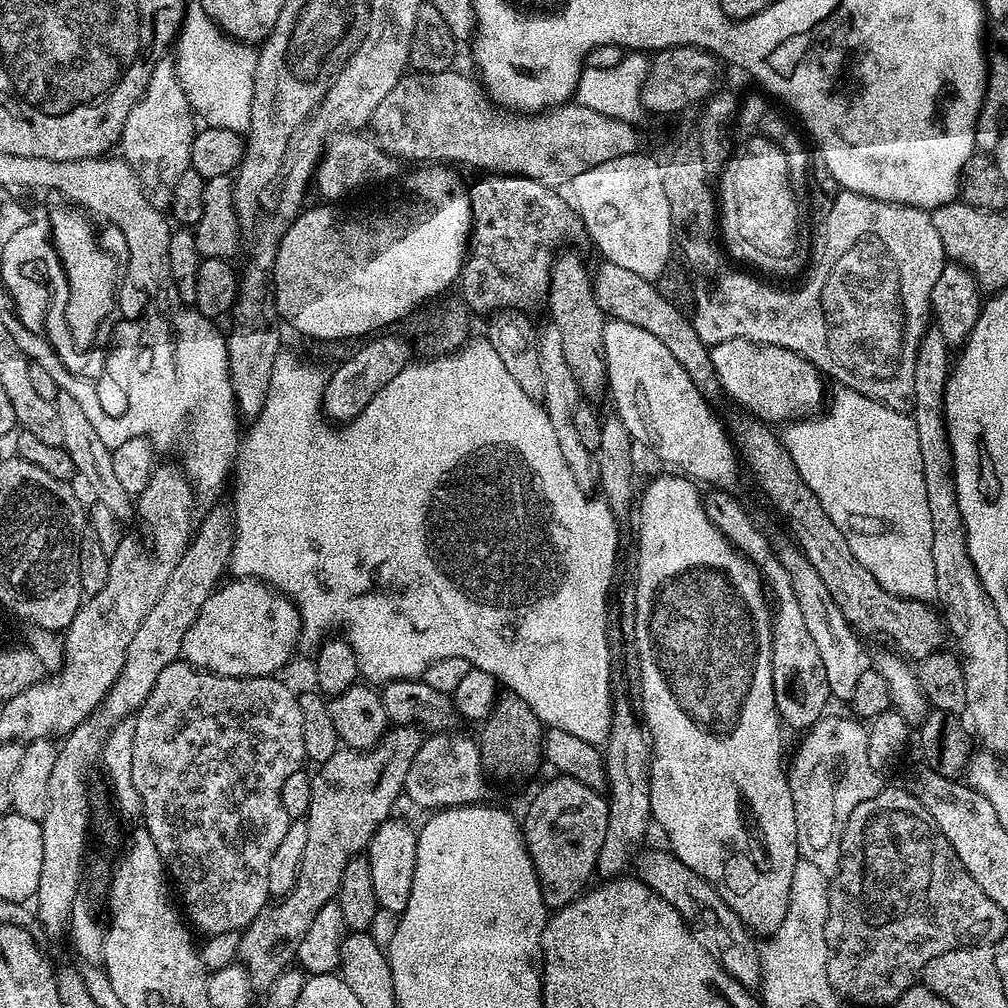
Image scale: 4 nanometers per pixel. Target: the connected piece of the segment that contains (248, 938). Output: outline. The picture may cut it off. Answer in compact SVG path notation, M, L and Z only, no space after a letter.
M415 724L392 726L375 748L356 751L341 746L311 773L306 850L302 850L298 878L286 895L264 908L258 918L239 933L237 957L252 979L253 989L267 990L278 974L296 960L298 946L302 938L306 938L306 930L310 930L318 910L337 899L346 864L367 849L369 842L383 829L380 827L391 814L396 799L401 799L406 774L410 774L410 762L414 762L414 754L418 754L425 739L425 733Z

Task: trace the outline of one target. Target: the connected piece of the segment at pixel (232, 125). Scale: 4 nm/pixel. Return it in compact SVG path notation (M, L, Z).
M198 2L187 5L174 52L175 48L176 77L186 90L193 113L201 121L204 119L207 127L247 133L250 126L250 98L254 98L257 49L251 44L241 44L239 40L225 36Z

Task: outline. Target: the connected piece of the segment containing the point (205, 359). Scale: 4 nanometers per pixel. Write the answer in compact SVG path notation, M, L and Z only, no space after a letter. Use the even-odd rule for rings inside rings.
M177 310L172 316L152 316L152 320L148 320L148 328L144 328L144 344L152 344L152 348L176 348L176 360L168 360L172 352L164 352L164 366L159 373L164 383L164 396L148 380L140 385L125 383L124 396L132 400L132 408L113 414L102 410L102 402L93 399L90 403L89 381L79 380L76 395L71 398L78 402L78 406L87 408L90 423L94 430L98 430L98 438L102 438L110 449L126 442L126 438L139 436L147 436L156 446L168 444L179 434L192 407L200 404L200 424L194 425L188 436L182 467L201 497L218 491L227 482L232 463L240 452L241 421L238 419L232 378L228 373L228 341L225 333L220 333L212 324L215 323L209 317L195 310ZM156 324L160 324L160 344L156 344L156 336L152 336L152 332L156 332Z

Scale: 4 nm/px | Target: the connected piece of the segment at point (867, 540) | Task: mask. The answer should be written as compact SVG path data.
M840 386L835 389L837 392L832 396L832 408L825 407L822 414L813 415L811 418L798 419L789 423L782 432L782 441L790 458L798 466L798 474L806 482L812 493L818 498L822 510L842 530L846 538L846 546L854 550L854 554L859 556L862 566L874 574L874 578L886 589L891 596L901 596L907 600L923 600L932 602L936 600L936 583L934 582L934 526L932 525L932 515L930 506L926 506L926 478L922 474L922 450L918 450L918 430L914 426L911 415L908 412L899 412L890 406L882 406L854 390Z

